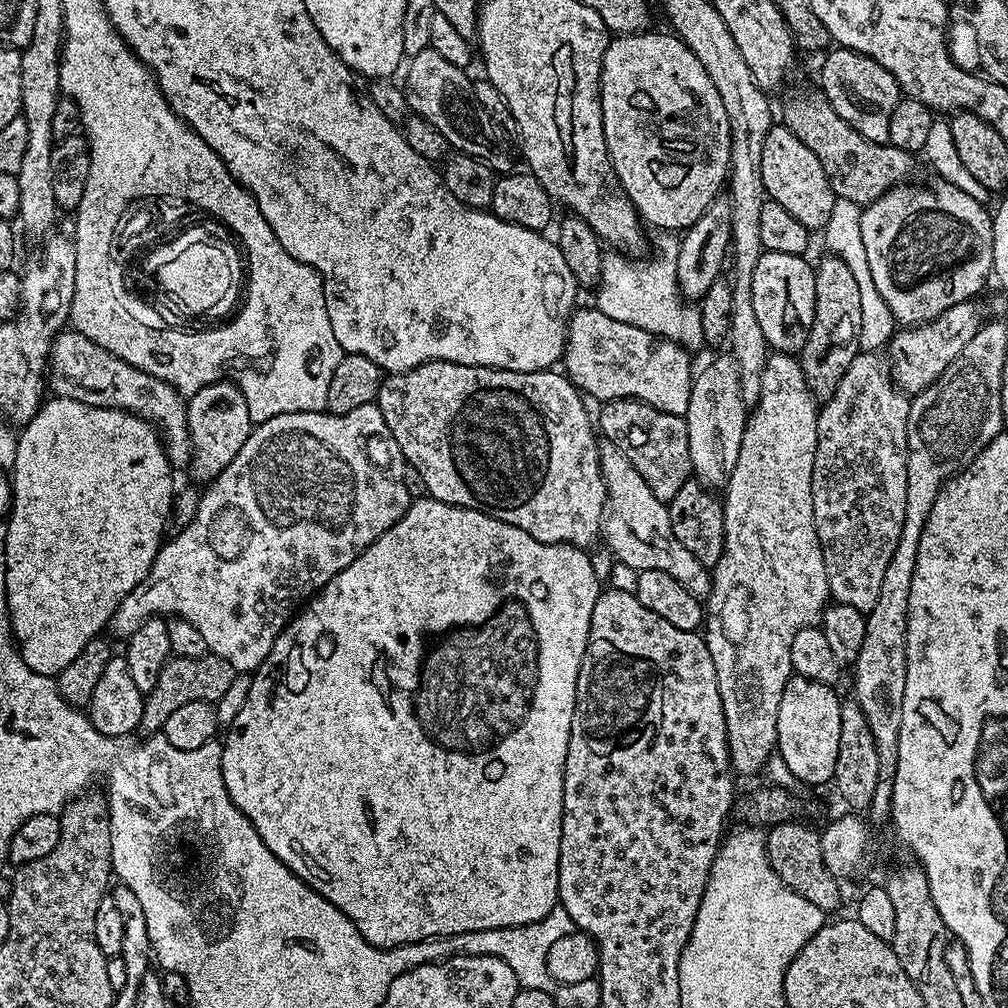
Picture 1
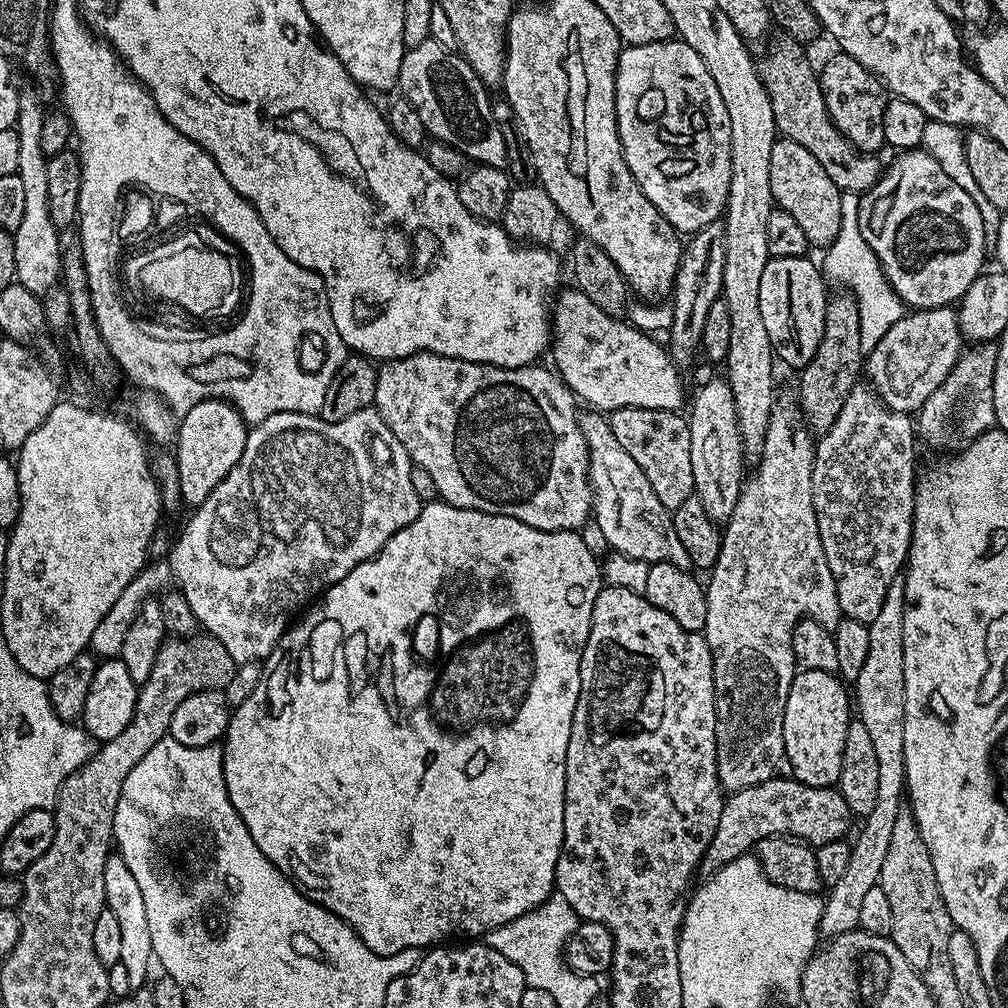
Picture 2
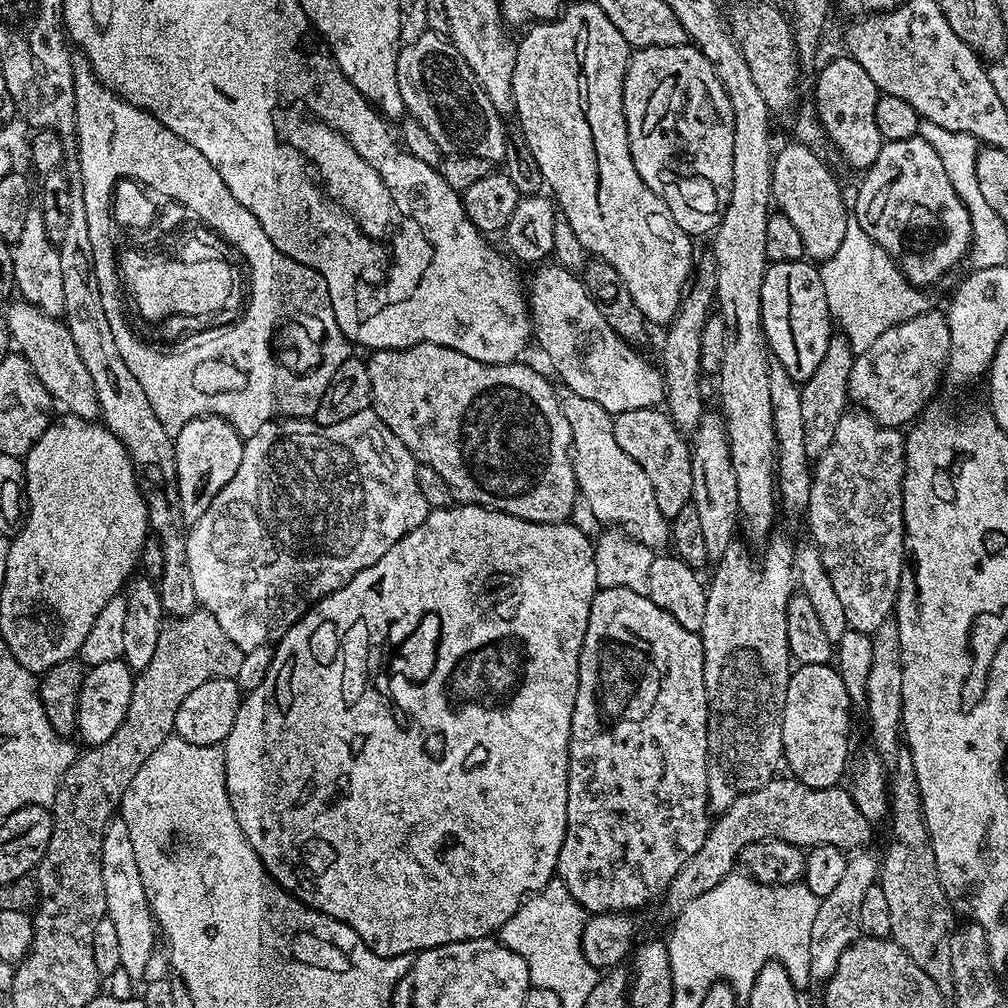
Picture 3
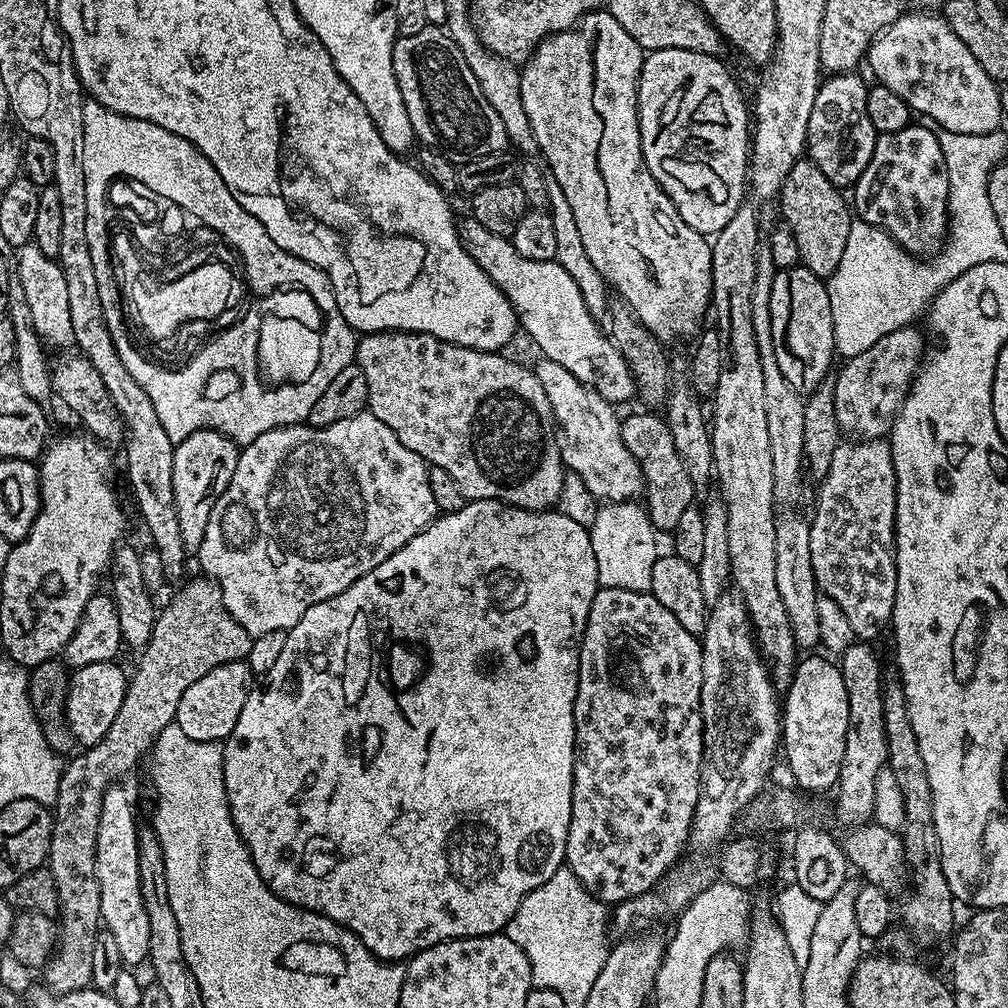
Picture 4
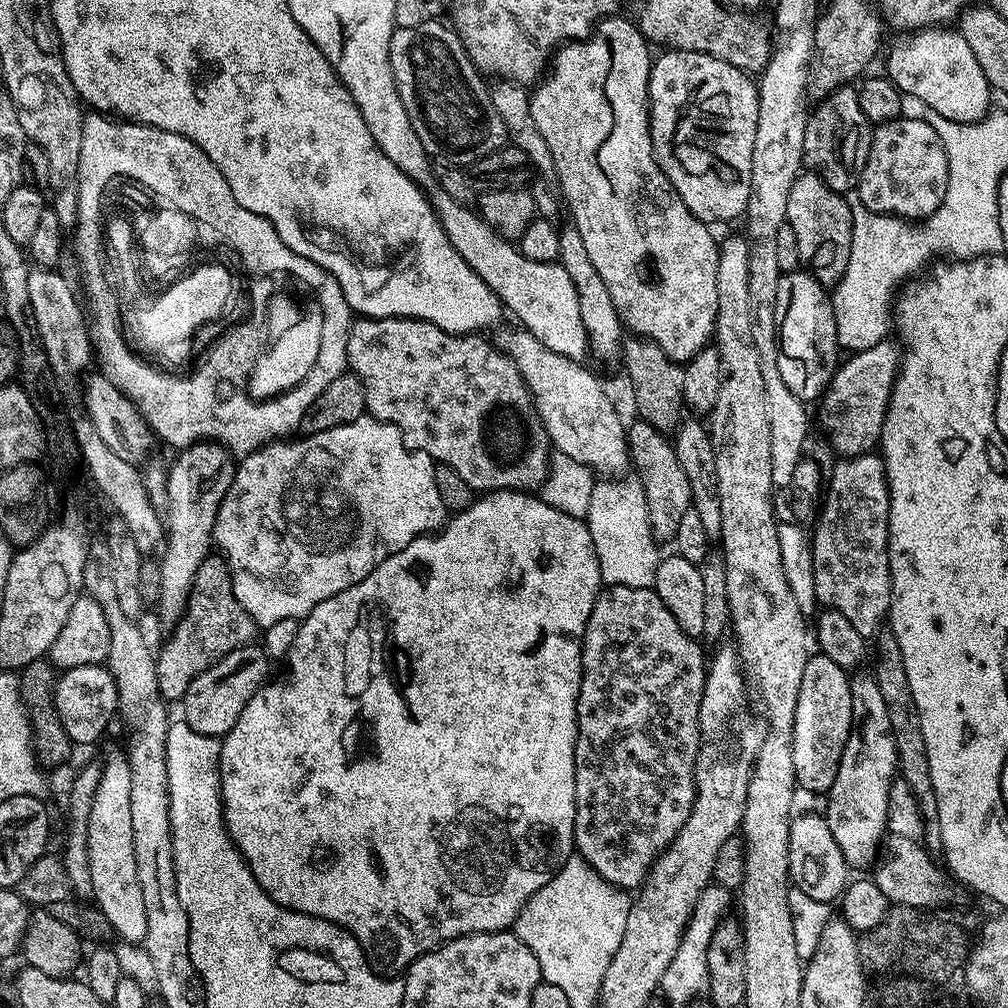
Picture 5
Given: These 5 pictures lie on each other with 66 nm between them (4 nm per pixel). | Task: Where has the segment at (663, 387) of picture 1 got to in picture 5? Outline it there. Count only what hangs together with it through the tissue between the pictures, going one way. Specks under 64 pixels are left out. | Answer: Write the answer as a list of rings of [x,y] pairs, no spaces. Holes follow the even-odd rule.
[[[437,187],[436,192],[427,193],[434,214],[450,238],[450,246],[462,254],[462,262],[470,266],[494,290],[505,309],[508,308],[520,319],[519,327],[529,332],[542,346],[550,346],[554,354],[562,354],[571,360],[583,361],[589,355],[586,330],[578,310],[578,294],[574,294],[574,282],[560,263],[530,262],[521,254],[513,241],[503,240],[479,214],[468,216],[468,204],[454,203],[446,190]]]

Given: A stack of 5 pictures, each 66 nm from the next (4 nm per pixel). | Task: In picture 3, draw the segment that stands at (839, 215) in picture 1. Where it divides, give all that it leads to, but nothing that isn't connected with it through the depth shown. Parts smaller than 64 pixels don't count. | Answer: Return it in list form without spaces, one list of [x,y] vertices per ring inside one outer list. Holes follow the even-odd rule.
[[[854,218],[849,219],[838,254],[823,261],[819,269],[826,290],[826,306],[857,354],[870,350],[870,342],[875,342],[886,330],[929,311],[928,296],[924,293],[927,291],[911,284],[892,256],[874,243]]]

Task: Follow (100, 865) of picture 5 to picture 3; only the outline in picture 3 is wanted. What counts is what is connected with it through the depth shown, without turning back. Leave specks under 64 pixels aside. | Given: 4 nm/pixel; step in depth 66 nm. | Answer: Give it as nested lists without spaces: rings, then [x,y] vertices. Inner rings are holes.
[[[119,818],[109,822],[102,838],[102,890],[106,890],[106,919],[114,922],[114,931],[118,933],[120,967],[130,974],[133,982],[143,981],[144,971],[156,948],[158,925],[142,886],[142,874],[138,874],[138,860],[134,858],[130,832],[126,830],[126,822]]]

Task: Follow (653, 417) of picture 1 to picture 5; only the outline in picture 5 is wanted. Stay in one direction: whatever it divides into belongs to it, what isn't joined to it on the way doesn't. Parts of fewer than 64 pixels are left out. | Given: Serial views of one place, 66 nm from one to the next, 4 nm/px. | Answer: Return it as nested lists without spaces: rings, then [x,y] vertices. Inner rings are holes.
[[[637,419],[635,423],[629,423],[626,428],[628,459],[635,475],[640,479],[642,486],[646,490],[646,510],[649,514],[649,528],[657,541],[668,540],[668,542],[672,542],[675,541],[678,534],[678,525],[682,519],[682,514],[686,514],[686,510],[692,507],[690,482],[686,482],[686,474],[676,457],[673,441],[665,433],[659,432],[654,426],[650,426],[645,420]]]

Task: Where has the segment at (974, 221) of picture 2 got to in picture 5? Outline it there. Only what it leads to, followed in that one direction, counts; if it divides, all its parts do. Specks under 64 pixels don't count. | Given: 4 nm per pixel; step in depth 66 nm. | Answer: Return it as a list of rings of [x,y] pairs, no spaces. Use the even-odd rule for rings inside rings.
[[[907,116],[875,125],[858,195],[871,212],[923,222],[942,206],[948,185],[948,159],[934,126],[922,118]]]

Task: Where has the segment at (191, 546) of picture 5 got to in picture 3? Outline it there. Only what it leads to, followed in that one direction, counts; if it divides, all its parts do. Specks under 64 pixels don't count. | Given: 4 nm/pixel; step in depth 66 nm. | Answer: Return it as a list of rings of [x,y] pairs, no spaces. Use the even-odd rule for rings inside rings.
[[[199,416],[186,426],[174,438],[176,446],[176,465],[178,466],[178,498],[182,498],[182,518],[185,522],[194,522],[210,510],[210,502],[218,498],[218,490],[234,478],[238,466],[242,463],[242,450],[245,437],[230,426],[221,416]]]

